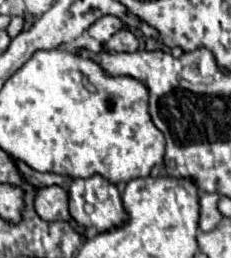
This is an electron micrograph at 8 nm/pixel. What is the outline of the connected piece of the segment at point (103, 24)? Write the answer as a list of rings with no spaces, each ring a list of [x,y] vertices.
[[[104,16],[104,18],[100,18],[98,22],[94,22],[94,24],[88,28],[88,32],[90,32],[90,36],[96,38],[100,44],[106,44],[106,42],[110,40],[110,36],[112,36],[114,32],[122,30],[124,26],[126,26],[126,24],[124,24],[122,20],[118,20],[116,16]]]

